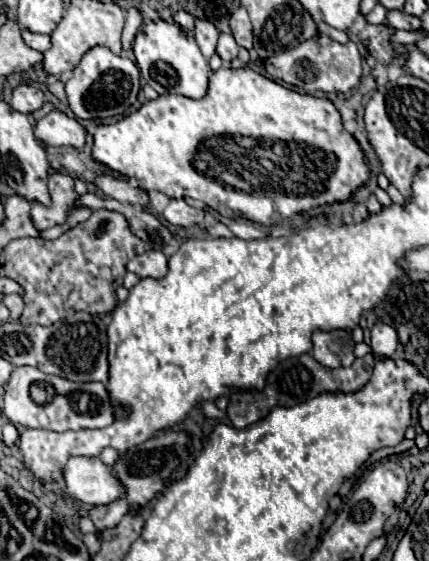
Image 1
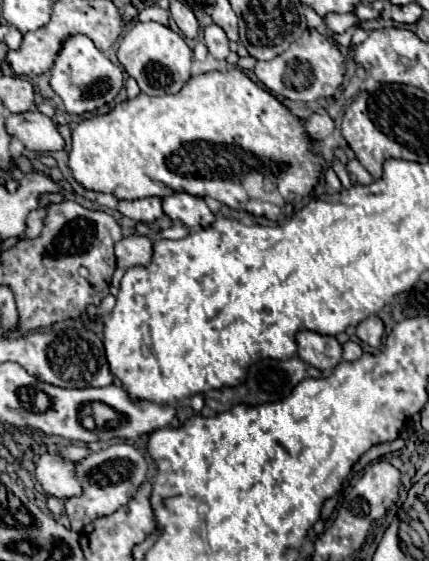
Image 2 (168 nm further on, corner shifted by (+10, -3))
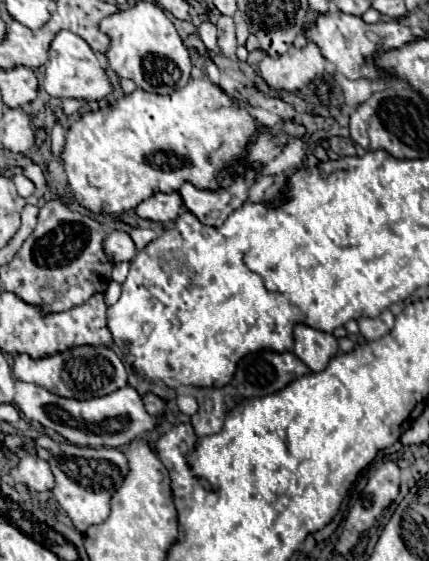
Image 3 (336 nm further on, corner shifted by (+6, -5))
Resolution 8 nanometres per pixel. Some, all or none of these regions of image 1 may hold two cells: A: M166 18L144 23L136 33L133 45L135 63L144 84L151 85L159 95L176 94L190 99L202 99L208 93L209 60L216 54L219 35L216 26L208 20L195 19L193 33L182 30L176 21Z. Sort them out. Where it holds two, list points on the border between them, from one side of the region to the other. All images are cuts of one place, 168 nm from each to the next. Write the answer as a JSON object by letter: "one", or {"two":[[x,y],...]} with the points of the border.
{"A":{"two":[[192,33],[201,54],[208,60]]}}

